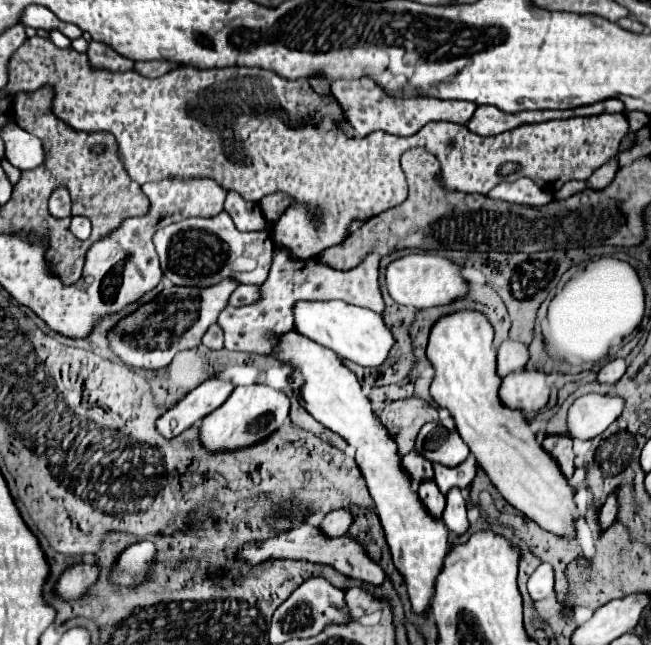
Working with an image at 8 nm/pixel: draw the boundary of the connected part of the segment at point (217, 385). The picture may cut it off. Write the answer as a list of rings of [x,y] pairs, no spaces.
[[[210,377],[156,421],[158,431],[168,439],[180,435],[184,429],[192,427],[196,421],[200,421],[202,417],[212,413],[216,407],[220,407],[230,397],[232,391],[234,391],[232,381]]]

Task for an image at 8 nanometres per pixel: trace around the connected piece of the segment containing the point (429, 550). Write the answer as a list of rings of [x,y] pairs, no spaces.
[[[296,331],[286,333],[280,341],[282,343],[274,357],[294,367],[290,385],[296,393],[300,393],[300,405],[316,421],[338,433],[342,439],[348,441],[350,447],[356,449],[356,463],[362,469],[362,475],[374,499],[376,513],[384,527],[394,565],[406,579],[412,609],[416,613],[424,613],[432,603],[434,581],[448,553],[448,529],[444,521],[438,517],[430,517],[422,501],[418,501],[418,493],[412,491],[410,475],[406,473],[406,469],[402,467],[402,459],[398,457],[398,445],[394,445],[394,439],[390,437],[390,433],[386,433],[382,421],[372,413],[372,405],[362,395],[356,375],[342,365],[336,353]]]

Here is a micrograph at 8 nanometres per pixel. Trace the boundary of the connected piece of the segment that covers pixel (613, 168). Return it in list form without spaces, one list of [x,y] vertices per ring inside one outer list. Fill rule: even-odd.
[[[610,159],[606,165],[602,165],[600,169],[596,169],[596,171],[594,171],[594,175],[588,179],[590,189],[598,191],[598,189],[604,189],[606,185],[610,185],[610,179],[614,179],[614,177],[616,177],[618,169],[620,169],[618,161],[616,161],[616,159]]]

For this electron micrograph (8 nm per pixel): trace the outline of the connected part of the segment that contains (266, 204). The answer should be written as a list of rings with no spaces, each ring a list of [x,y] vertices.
[[[272,193],[272,195],[266,195],[262,201],[260,201],[260,209],[264,213],[264,217],[270,221],[270,223],[276,223],[280,219],[280,215],[292,205],[294,201],[288,197],[288,193]]]

